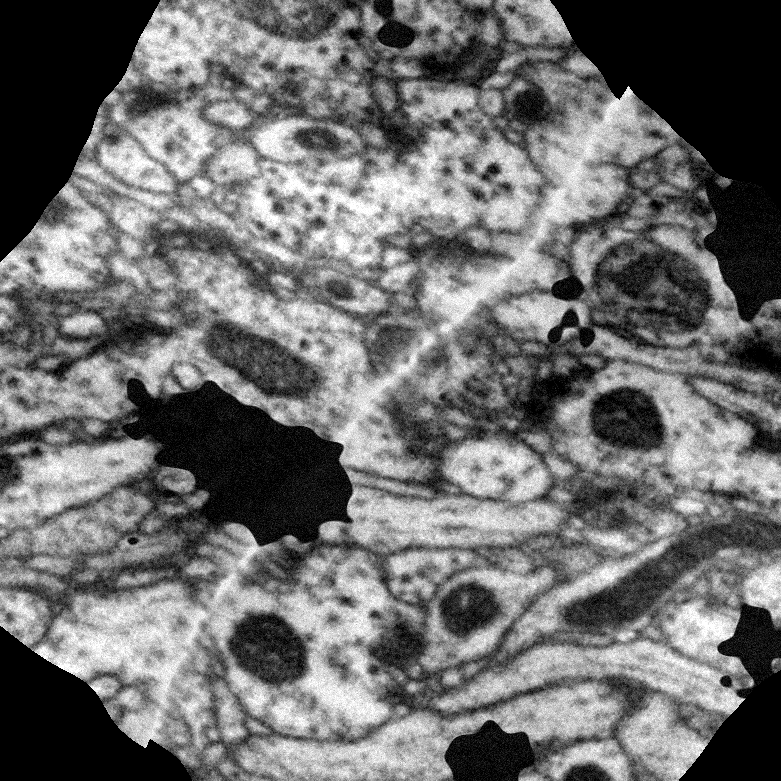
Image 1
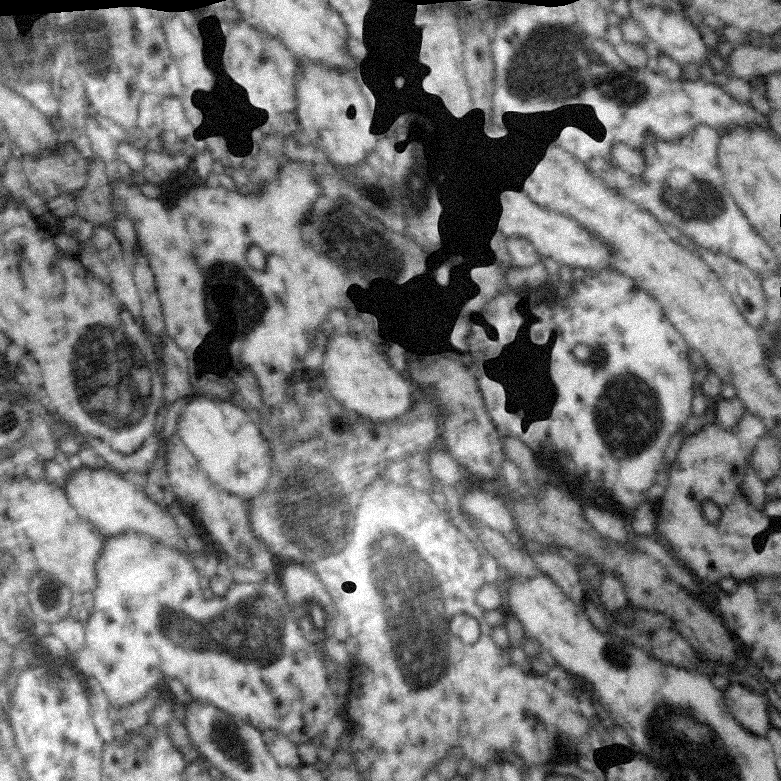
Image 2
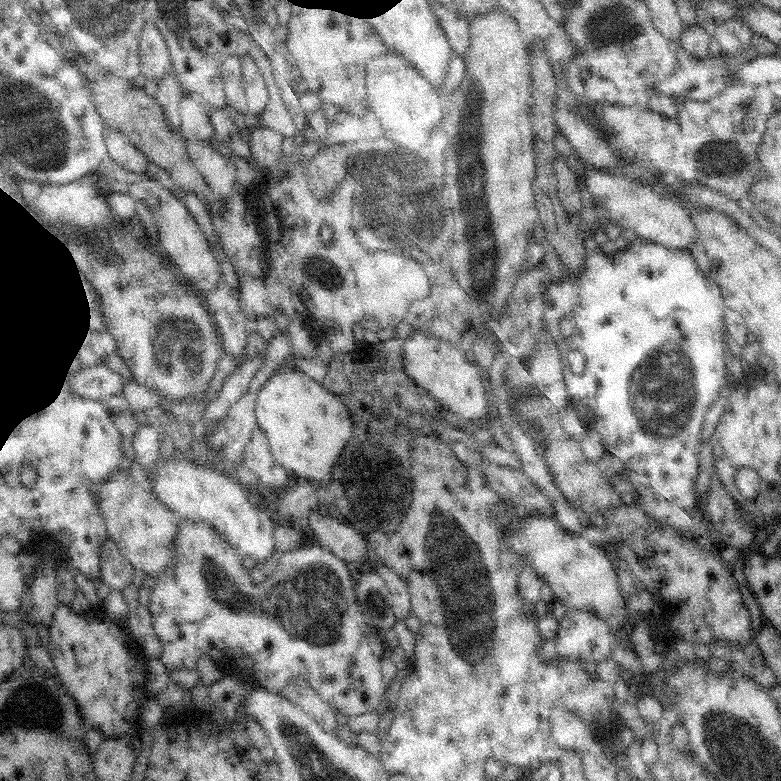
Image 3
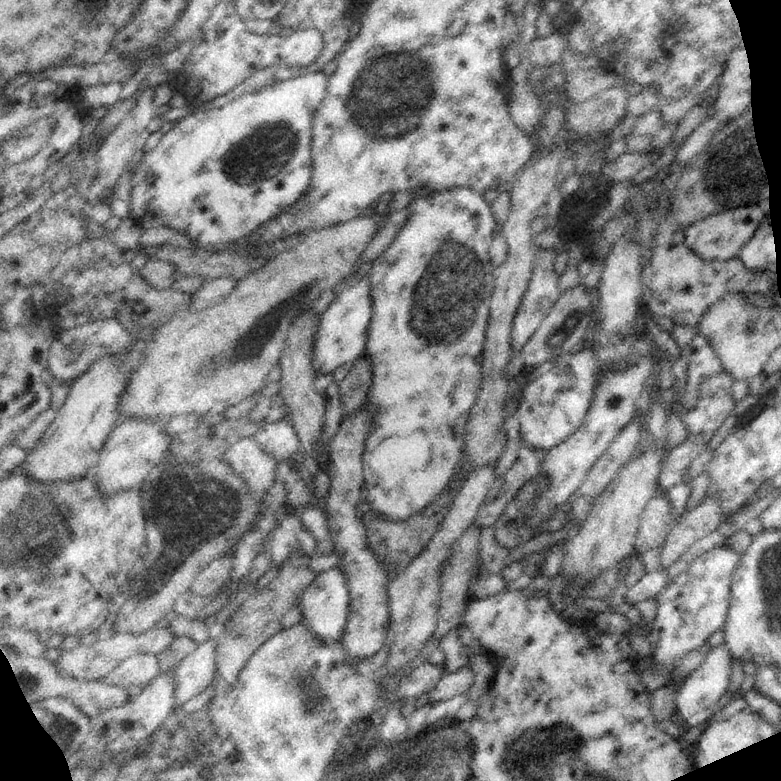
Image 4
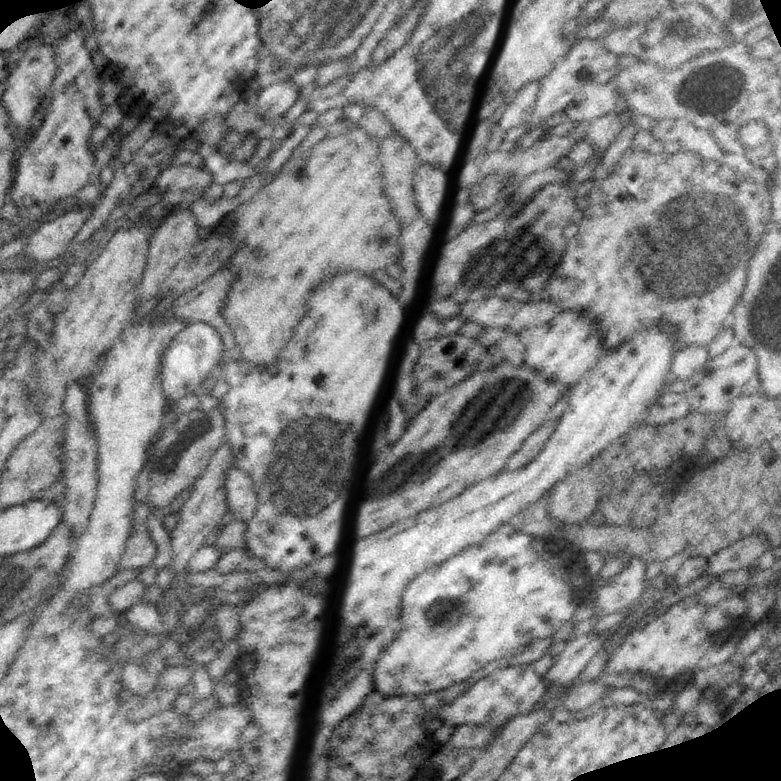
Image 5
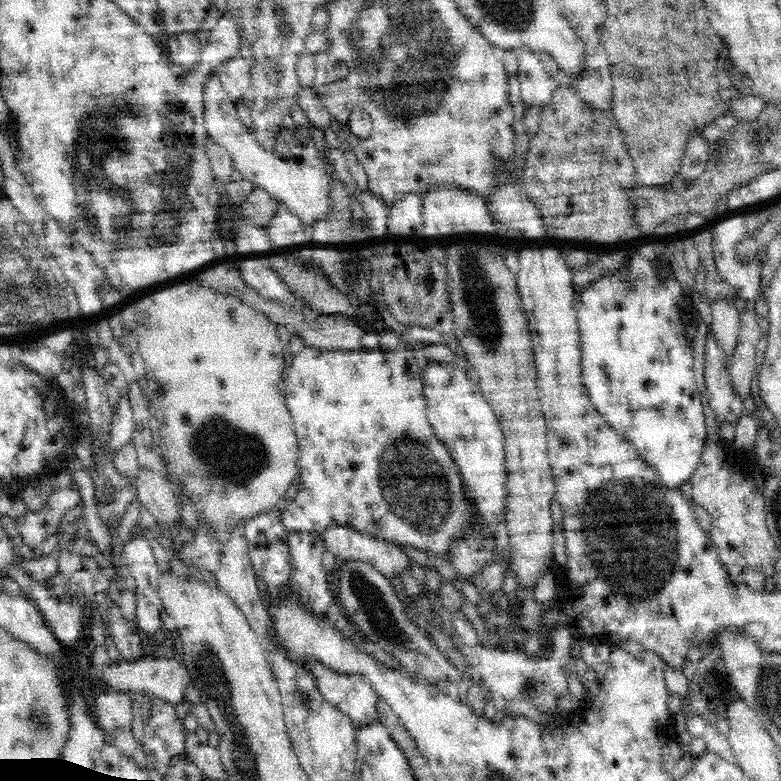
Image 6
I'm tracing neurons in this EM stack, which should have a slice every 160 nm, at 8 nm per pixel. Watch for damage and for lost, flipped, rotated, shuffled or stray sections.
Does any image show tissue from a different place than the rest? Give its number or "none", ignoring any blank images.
none

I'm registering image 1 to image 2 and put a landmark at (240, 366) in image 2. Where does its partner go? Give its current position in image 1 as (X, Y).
(567, 388)

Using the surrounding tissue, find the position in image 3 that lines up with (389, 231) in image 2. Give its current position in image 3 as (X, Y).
(438, 185)

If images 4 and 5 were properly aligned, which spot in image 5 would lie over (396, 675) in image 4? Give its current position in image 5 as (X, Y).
(358, 91)

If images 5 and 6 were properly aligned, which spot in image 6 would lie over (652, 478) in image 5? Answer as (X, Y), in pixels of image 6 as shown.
(591, 184)

